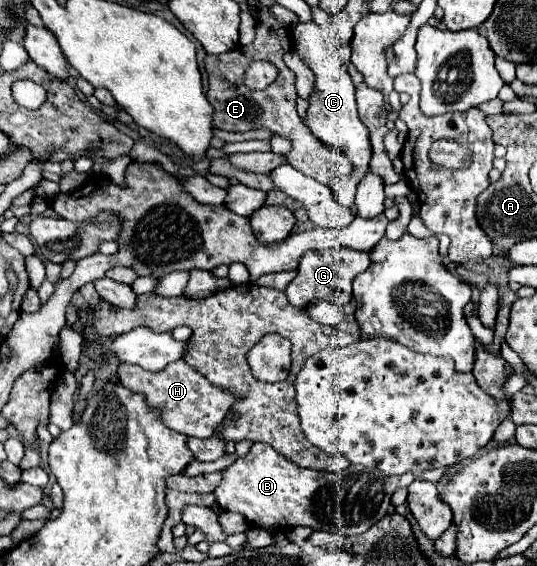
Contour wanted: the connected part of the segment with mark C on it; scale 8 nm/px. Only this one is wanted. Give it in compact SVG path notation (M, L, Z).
M310 22L310 24L296 24L294 28L294 40L296 40L296 50L300 54L300 58L304 60L304 64L314 72L316 80L314 80L314 88L310 92L310 108L304 116L304 124L310 128L310 132L324 144L330 146L334 150L340 150L342 154L346 154L346 158L350 158L352 166L354 166L354 174L346 176L346 180L336 180L334 184L330 184L330 190L334 194L334 198L350 208L354 204L354 194L356 194L356 186L360 184L360 180L370 172L370 134L366 130L366 126L360 122L358 112L356 112L356 98L354 98L354 84L350 80L348 68L344 62L340 60L332 60L326 52L324 52L324 40L322 40L322 30L318 28L318 24Z

